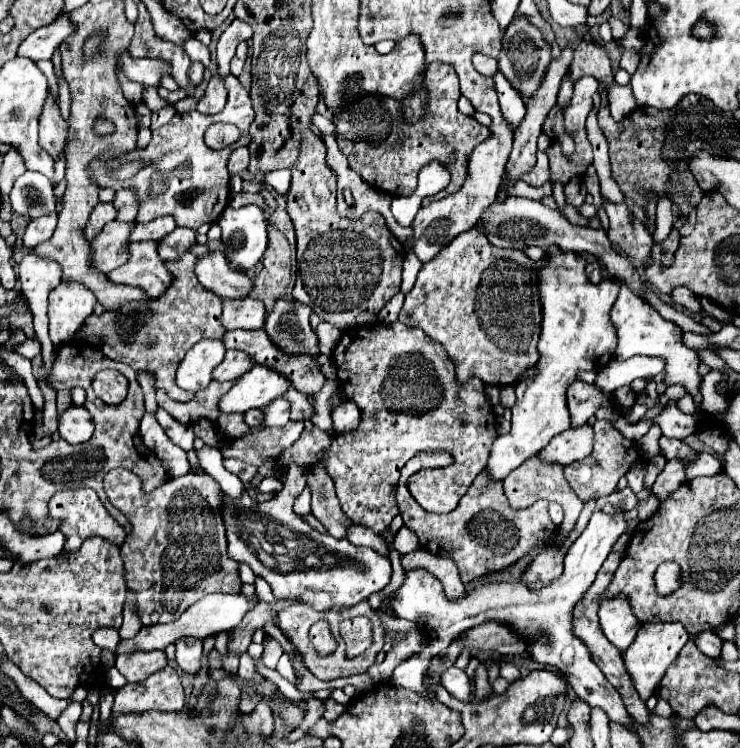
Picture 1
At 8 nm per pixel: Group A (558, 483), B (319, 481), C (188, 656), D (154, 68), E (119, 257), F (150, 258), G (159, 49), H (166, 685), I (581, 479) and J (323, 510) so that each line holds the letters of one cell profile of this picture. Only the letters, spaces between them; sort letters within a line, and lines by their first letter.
A
B J
C
D
E
F
G
H
I

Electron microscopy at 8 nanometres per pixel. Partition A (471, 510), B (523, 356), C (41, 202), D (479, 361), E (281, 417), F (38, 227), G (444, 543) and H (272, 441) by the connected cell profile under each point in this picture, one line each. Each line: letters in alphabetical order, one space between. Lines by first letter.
A G
B D
C
E
F
H

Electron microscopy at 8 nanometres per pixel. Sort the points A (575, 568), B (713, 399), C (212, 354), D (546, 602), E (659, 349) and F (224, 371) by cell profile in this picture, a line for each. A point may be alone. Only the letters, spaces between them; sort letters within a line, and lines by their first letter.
A D
B
C
E
F

